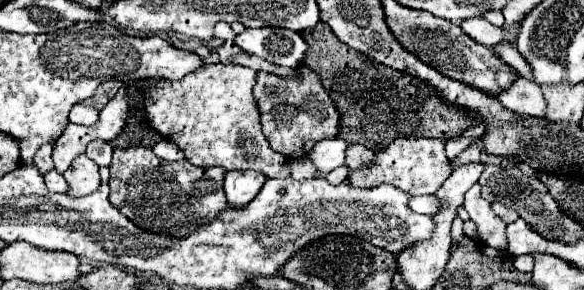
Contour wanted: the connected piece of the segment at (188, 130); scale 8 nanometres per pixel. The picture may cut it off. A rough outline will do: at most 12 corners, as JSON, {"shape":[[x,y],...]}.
{"shape":[[240,64],[144,80],[142,116],[196,166],[290,168]]}

